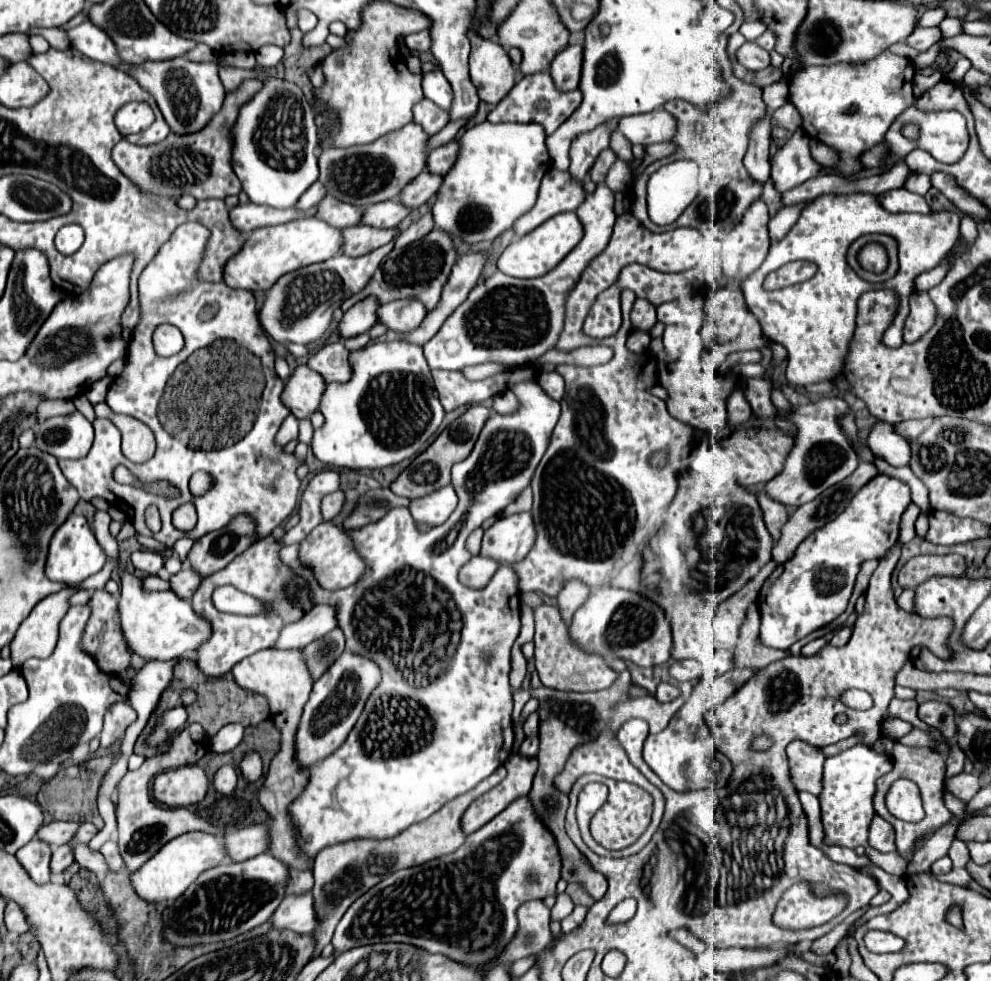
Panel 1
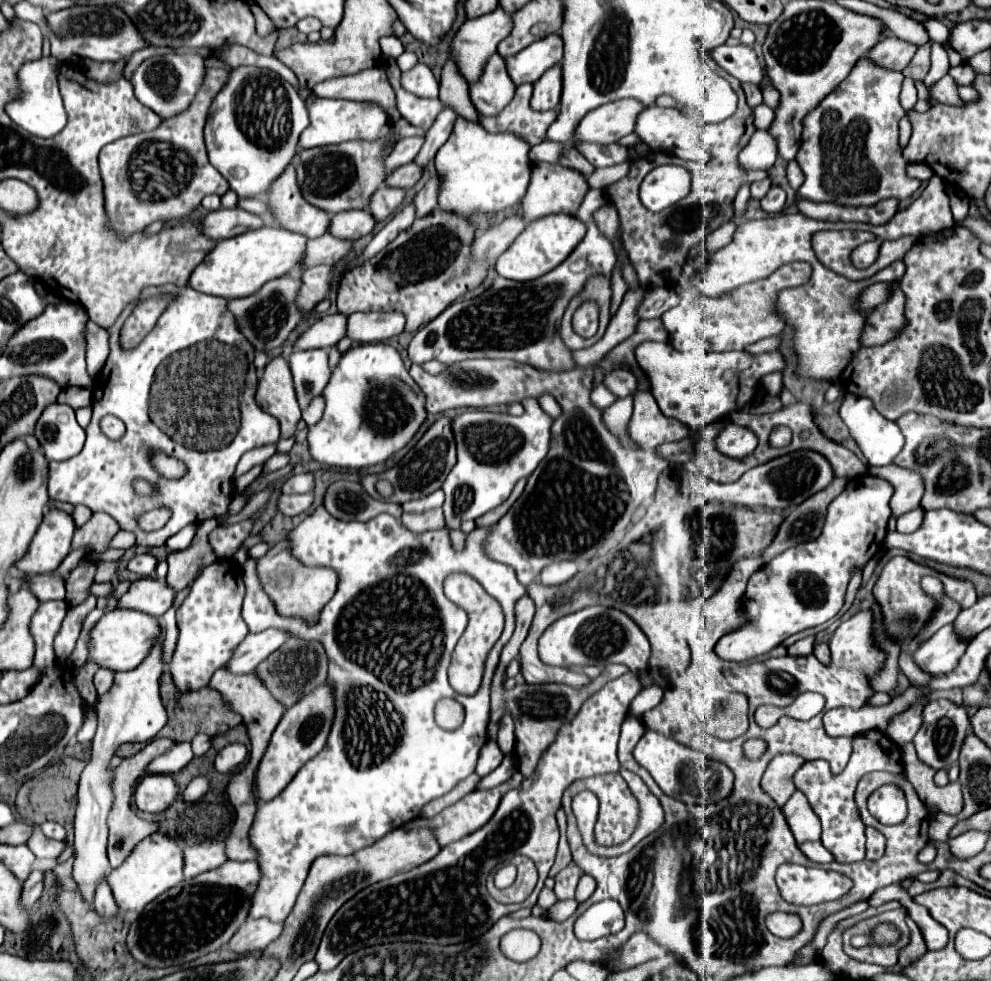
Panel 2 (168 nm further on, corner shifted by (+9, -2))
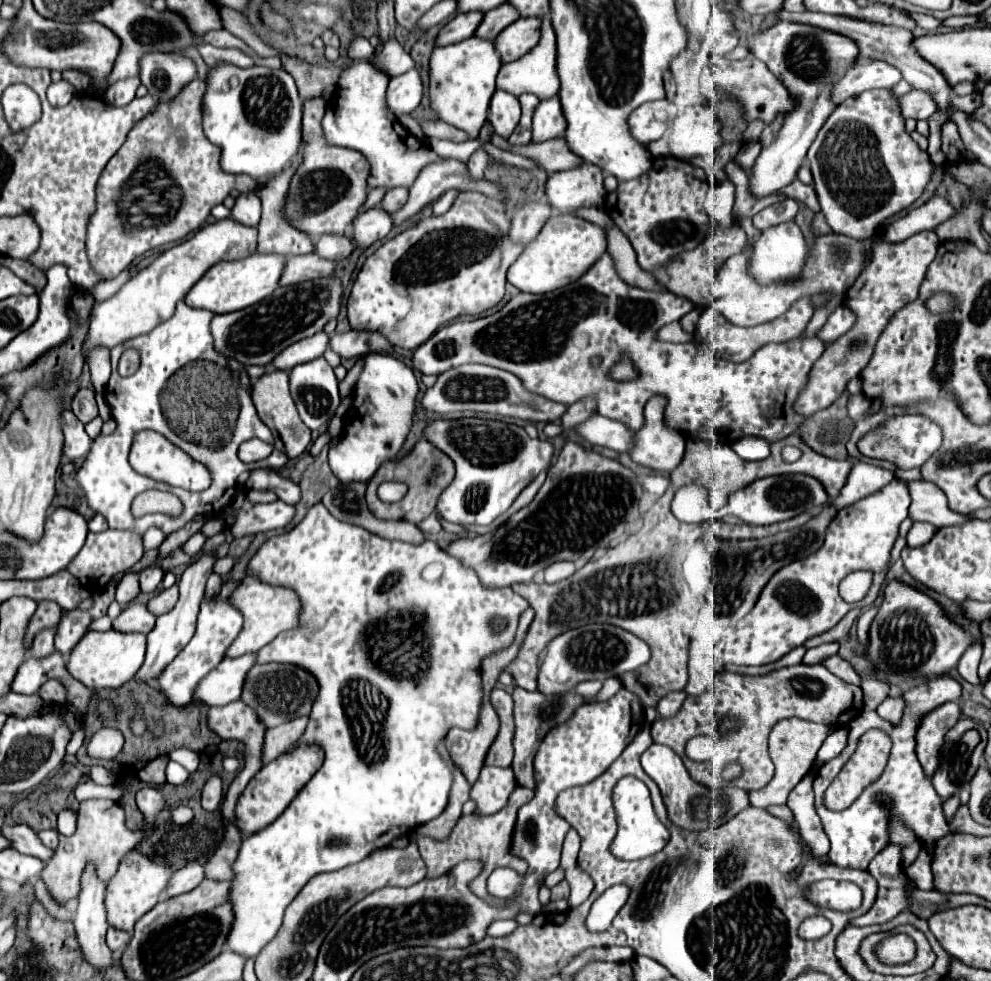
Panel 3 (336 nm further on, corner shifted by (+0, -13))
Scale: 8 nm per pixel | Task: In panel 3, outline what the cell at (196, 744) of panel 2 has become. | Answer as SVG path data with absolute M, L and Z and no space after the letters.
M181 748L181 750L173 750L169 754L171 760L179 762L181 766L185 766L189 772L195 772L197 766L199 766L199 754L193 752L193 750L187 750L187 748Z

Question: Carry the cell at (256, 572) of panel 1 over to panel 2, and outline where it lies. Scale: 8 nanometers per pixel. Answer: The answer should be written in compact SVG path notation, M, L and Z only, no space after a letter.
M234 559L214 561L192 583L190 595L176 611L176 623L180 635L176 641L174 655L168 663L176 689L186 693L188 689L192 691L206 687L214 671L220 669L224 661L228 661L232 649L246 637L248 627L240 615L242 599L244 599L244 581L242 581L242 571L234 563Z

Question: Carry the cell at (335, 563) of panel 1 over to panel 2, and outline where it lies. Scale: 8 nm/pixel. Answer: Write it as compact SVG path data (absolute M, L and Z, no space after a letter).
M284 541L276 543L264 557L256 559L256 573L262 589L272 599L276 611L282 617L304 619L308 623L318 621L322 607L332 599L332 593L336 591L336 585L338 585L336 573L332 573L332 569L308 569L300 565L288 553L288 543Z

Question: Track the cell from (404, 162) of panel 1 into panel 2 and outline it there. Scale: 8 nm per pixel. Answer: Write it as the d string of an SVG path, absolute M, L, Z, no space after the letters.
M406 119L396 121L392 127L390 135L390 145L386 141L346 141L338 145L324 145L324 147L312 147L312 149L302 149L298 153L298 163L296 163L296 175L298 175L298 187L302 197L326 211L326 213L340 213L340 211L350 211L350 209L366 209L370 195L378 189L378 185L384 183L384 159L388 157L390 149L404 137L414 137L424 133L424 129L410 125Z

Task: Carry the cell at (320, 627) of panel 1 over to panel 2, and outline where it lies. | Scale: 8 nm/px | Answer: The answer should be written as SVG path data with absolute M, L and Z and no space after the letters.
M266 629L260 633L248 633L244 641L234 649L232 657L224 663L224 669L232 675L244 675L256 669L264 657L268 657L272 651L276 651L284 641L288 639L286 633L280 633L278 629Z

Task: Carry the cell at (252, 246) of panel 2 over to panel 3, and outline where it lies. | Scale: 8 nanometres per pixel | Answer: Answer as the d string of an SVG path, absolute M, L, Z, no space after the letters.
M255 252L247 258L233 260L233 262L217 262L189 290L185 302L191 308L207 308L215 314L243 310L247 306L261 302L265 296L273 294L279 288L281 270L285 270L285 264L287 264L285 254L261 254L261 252Z

